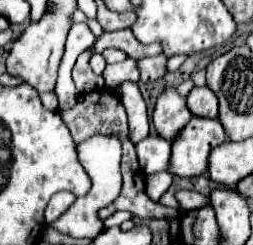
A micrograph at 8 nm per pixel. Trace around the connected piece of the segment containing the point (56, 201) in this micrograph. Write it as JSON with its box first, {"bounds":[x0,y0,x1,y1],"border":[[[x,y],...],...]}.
{"bounds":[45,192,75,224],"border":[[[57,192],[47,204],[45,224],[51,224],[53,220],[57,220],[73,202],[75,202],[75,194],[73,192]]]}

